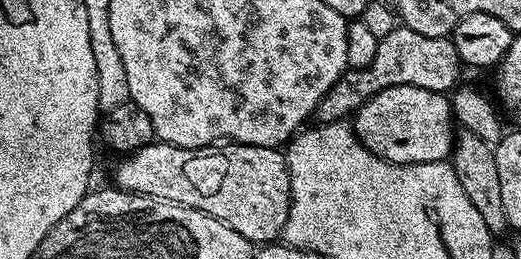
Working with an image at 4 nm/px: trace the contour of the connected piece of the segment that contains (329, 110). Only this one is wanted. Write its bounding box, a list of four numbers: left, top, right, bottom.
[315,25,463,124]

